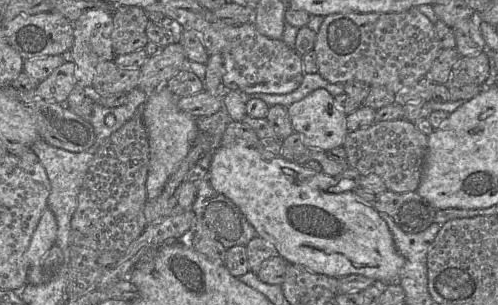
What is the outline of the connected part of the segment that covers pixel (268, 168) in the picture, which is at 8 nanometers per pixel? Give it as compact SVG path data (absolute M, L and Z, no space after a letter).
M229 144L217 148L211 158L209 166L209 183L213 189L233 201L253 225L257 236L270 243L289 264L302 265L314 273L324 274L329 277L341 278L350 274L359 274L374 279L380 285L389 285L399 282L400 271L404 265L404 258L397 251L392 234L387 224L380 218L378 211L366 205L353 191L341 191L336 179L322 172L315 172L303 168L292 161L275 156L272 153L263 152L255 147L248 147L244 144Z

